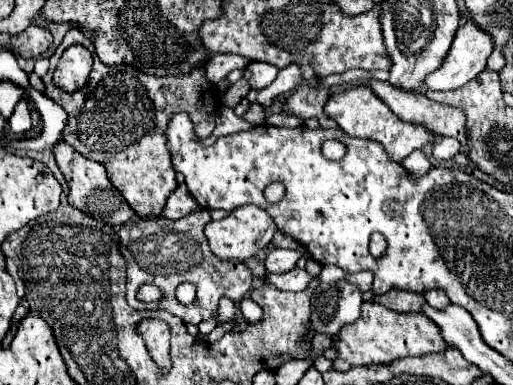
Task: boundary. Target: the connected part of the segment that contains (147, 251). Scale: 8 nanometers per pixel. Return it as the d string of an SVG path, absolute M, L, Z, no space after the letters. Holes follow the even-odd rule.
M206 209L194 211L182 219L132 219L124 223L118 231L120 235L120 253L126 259L126 301L130 307L142 309L166 309L172 315L180 317L184 323L198 325L214 317L218 311L218 301L222 297L240 303L252 289L252 271L242 261L222 261L218 259L210 247L204 233L204 225L210 221ZM142 283L152 283L164 289L164 299L160 303L140 303L132 297L132 287L140 287ZM180 283L192 283L196 287L196 299L190 305L182 305L176 299L176 287Z

